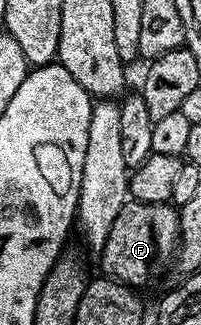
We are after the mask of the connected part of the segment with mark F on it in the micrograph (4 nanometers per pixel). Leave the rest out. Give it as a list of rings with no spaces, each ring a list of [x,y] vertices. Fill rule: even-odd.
[[[133,198],[127,199],[124,210],[120,210],[116,222],[112,222],[112,231],[108,234],[108,242],[104,242],[102,247],[100,253],[101,275],[111,280],[118,280],[121,284],[129,284],[135,290],[142,290],[145,284],[152,283],[154,276],[160,275],[169,264],[171,267],[175,263],[178,250],[178,231],[180,230],[178,214],[179,209],[169,202],[157,204],[156,202],[140,202]]]

